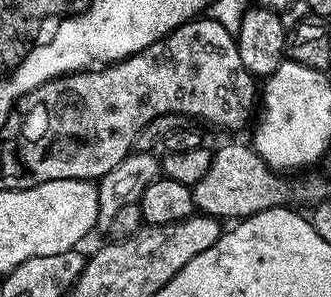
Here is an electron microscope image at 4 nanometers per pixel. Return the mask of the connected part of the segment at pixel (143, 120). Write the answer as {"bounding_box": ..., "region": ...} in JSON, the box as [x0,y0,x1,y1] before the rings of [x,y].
{"bounding_box":[28,19,256,179],"region":[[[195,19],[179,25],[173,33],[169,34],[161,43],[150,46],[148,51],[134,54],[126,60],[117,62],[118,71],[113,74],[108,67],[99,68],[97,71],[82,71],[77,75],[70,75],[65,80],[58,79],[47,84],[41,90],[42,105],[34,105],[28,114],[30,121],[38,131],[49,133],[50,119],[57,113],[77,113],[86,104],[87,128],[97,130],[102,134],[103,139],[94,142],[92,150],[95,158],[91,162],[90,169],[96,179],[116,167],[131,152],[135,144],[135,137],[141,129],[153,121],[156,117],[167,115],[179,115],[187,113],[190,117],[199,117],[202,121],[211,121],[214,125],[223,125],[226,129],[238,129],[250,117],[250,108],[256,105],[256,84],[255,78],[240,63],[240,51],[233,32],[230,33],[218,21],[202,21]]]}

